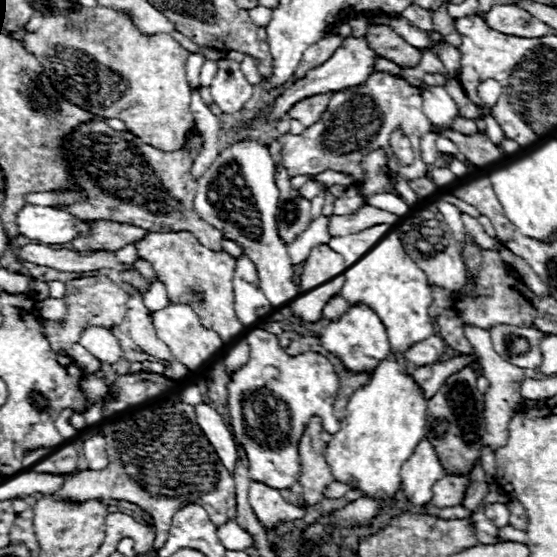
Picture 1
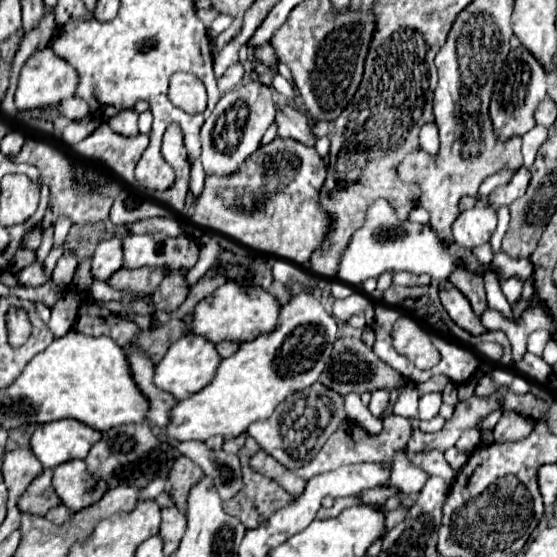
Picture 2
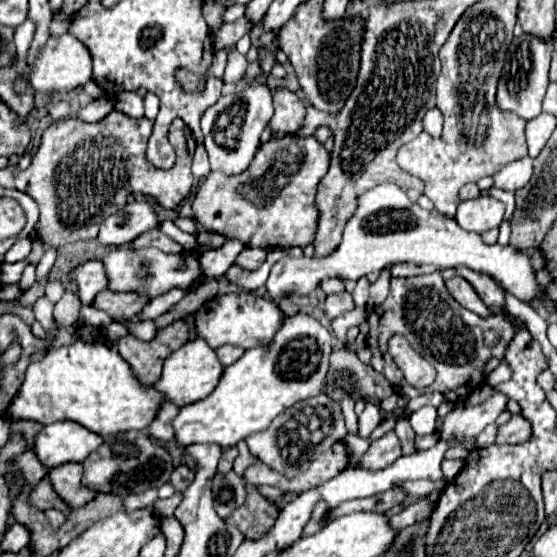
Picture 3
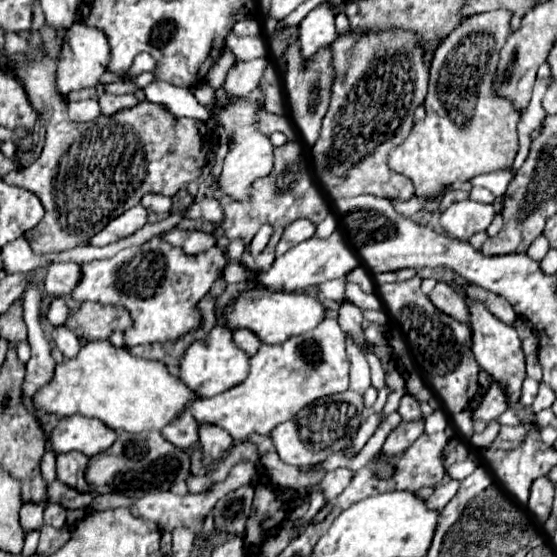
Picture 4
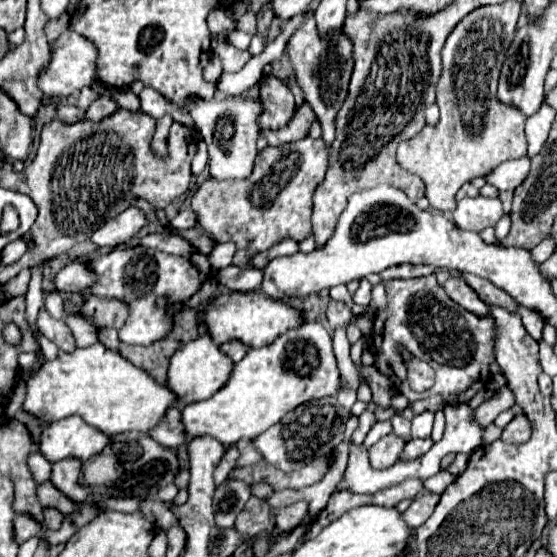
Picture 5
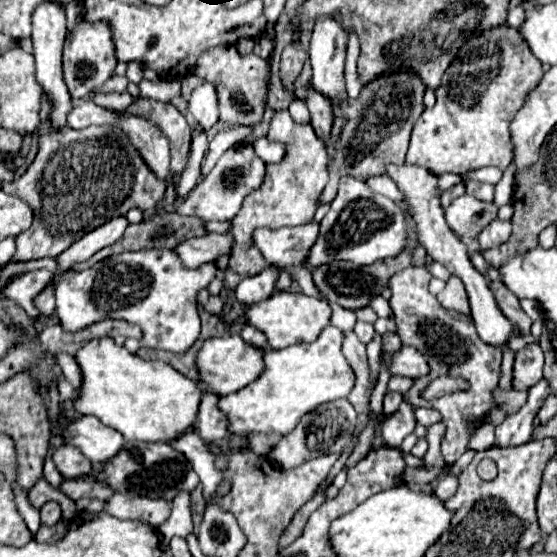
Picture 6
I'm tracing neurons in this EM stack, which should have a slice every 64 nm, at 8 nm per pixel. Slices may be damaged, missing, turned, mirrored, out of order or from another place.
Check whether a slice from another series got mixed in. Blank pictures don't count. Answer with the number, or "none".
none

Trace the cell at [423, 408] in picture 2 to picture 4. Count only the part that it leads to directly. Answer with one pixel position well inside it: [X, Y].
[437, 423]

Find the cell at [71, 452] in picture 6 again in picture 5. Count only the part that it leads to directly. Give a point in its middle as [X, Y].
[65, 476]

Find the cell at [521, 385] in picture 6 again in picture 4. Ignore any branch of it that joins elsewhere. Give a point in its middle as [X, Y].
[494, 406]

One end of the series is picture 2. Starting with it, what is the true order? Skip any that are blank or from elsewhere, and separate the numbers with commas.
2, 3, 5, 4, 1, 6

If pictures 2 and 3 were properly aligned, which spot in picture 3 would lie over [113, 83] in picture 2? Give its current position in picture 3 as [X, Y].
[120, 70]

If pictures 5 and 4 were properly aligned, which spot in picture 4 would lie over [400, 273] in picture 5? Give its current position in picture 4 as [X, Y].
[387, 280]

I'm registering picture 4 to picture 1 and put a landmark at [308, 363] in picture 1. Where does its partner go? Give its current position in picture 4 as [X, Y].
[195, 315]

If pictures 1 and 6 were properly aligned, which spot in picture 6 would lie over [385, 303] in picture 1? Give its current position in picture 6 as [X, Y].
[254, 391]

